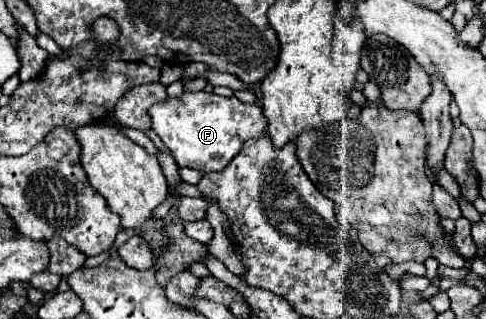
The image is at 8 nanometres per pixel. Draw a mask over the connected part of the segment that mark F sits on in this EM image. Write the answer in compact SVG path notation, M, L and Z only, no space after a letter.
M184 91L178 99L166 99L148 109L152 129L158 133L162 143L168 147L178 167L190 167L200 173L222 171L232 157L238 155L244 139L264 135L268 121L258 105L242 103L236 97L220 97L206 91Z

